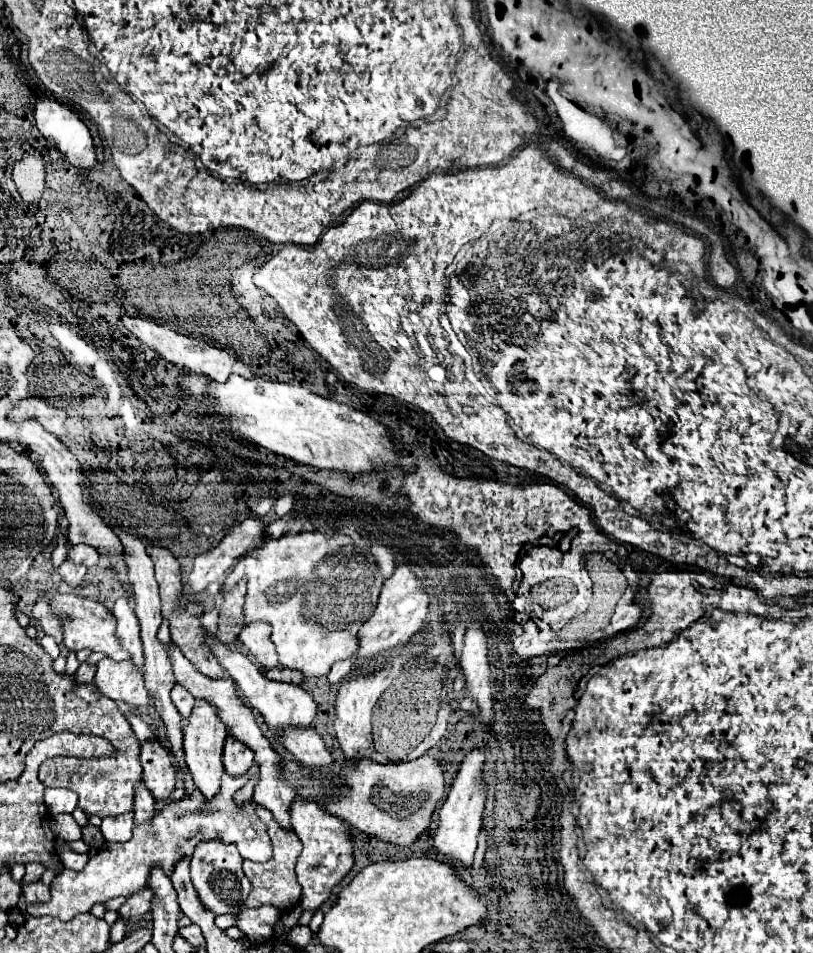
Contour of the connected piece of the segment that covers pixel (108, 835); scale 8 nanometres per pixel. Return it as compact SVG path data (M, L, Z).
M133 811L115 817L105 817L101 823L101 833L105 841L123 843L125 839L131 837L131 829L133 829Z

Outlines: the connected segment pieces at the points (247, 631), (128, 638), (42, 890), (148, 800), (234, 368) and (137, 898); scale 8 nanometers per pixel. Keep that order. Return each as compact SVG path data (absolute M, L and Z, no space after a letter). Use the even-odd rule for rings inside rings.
M253 621L243 627L239 633L239 641L247 647L247 651L257 657L257 663L261 667L275 667L277 665L277 653L275 645L271 641L271 625L265 621Z
M121 597L115 601L113 615L117 617L117 637L121 645L131 653L131 661L141 669L143 667L143 647L139 639L139 621L129 603L129 599Z
M43 881L35 883L25 883L23 885L23 895L27 903L37 903L37 901L49 901L49 887Z
M139 783L137 789L135 789L133 811L135 811L135 823L137 825L149 821L149 817L155 815L155 799L153 799L151 791L143 783Z
M123 317L123 327L127 331L131 331L139 341L143 341L147 347L151 347L157 355L161 355L163 359L175 363L177 367L183 367L187 371L195 371L195 373L203 373L207 377L211 377L213 381L227 381L229 375L233 373L239 373L243 377L255 377L257 375L257 369L249 367L247 363L243 363L241 359L237 359L235 355L227 353L225 349L219 349L203 339L197 339L197 337L189 337L189 335L183 335L183 333L177 333L173 329L167 329L163 325L157 325L155 321L149 321L149 319L139 319L139 317Z
M143 889L141 893L127 897L127 901L123 903L123 907L119 909L119 915L123 917L133 917L133 915L143 915L151 909L151 899L153 899L153 891L151 889Z

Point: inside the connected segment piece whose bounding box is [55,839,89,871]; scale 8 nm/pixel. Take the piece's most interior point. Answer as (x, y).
(67, 856)

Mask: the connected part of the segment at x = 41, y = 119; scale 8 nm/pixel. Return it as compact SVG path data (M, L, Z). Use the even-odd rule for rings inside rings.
M37 99L33 107L35 123L41 135L53 143L63 157L81 169L93 169L97 155L87 125L55 99Z

